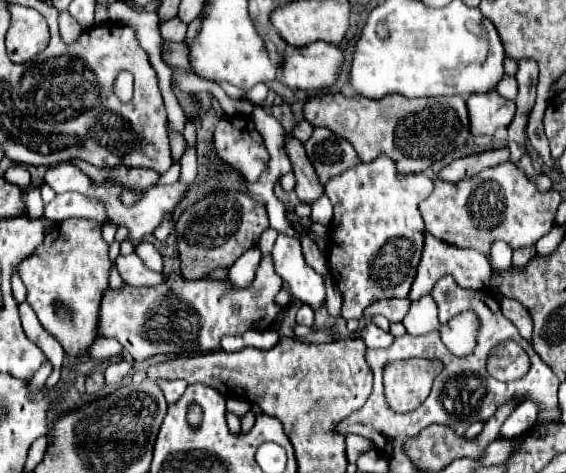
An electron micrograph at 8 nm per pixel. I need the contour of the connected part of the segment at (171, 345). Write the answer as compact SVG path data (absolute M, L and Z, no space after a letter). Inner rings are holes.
M266 254L262 256L256 278L248 288L232 286L228 278L204 276L198 280L186 280L180 272L164 276L158 286L150 288L108 288L100 304L98 336L118 340L136 362L156 354L208 354L220 346L222 336L244 334L246 330L266 330L274 326L278 312L284 310L274 300L282 284L282 278L274 272L272 256Z

